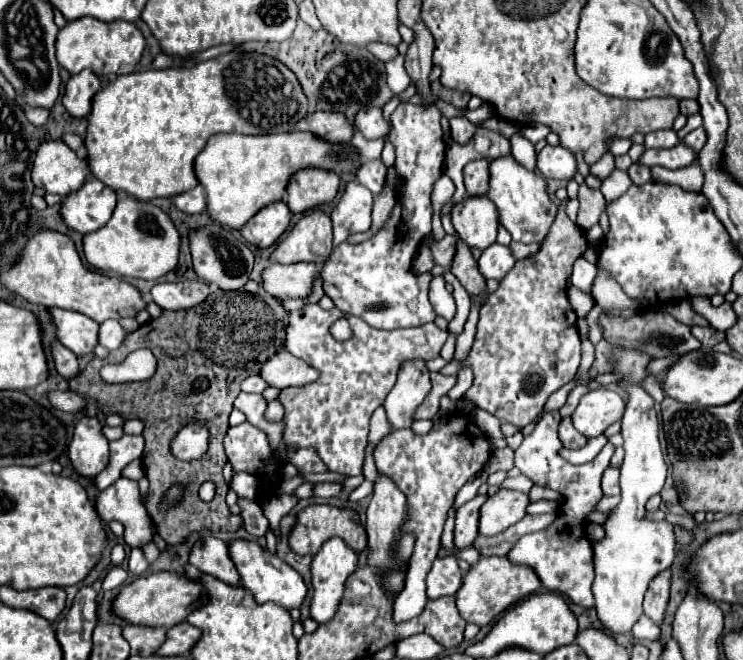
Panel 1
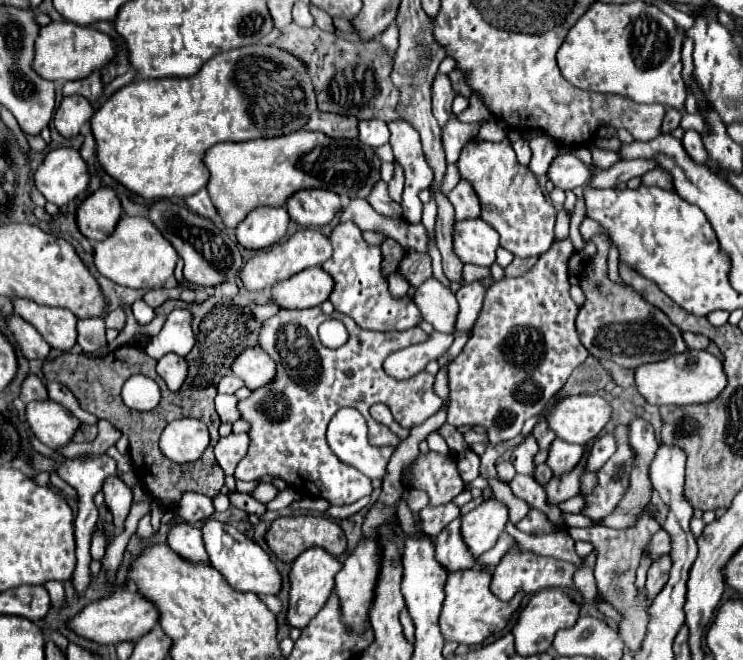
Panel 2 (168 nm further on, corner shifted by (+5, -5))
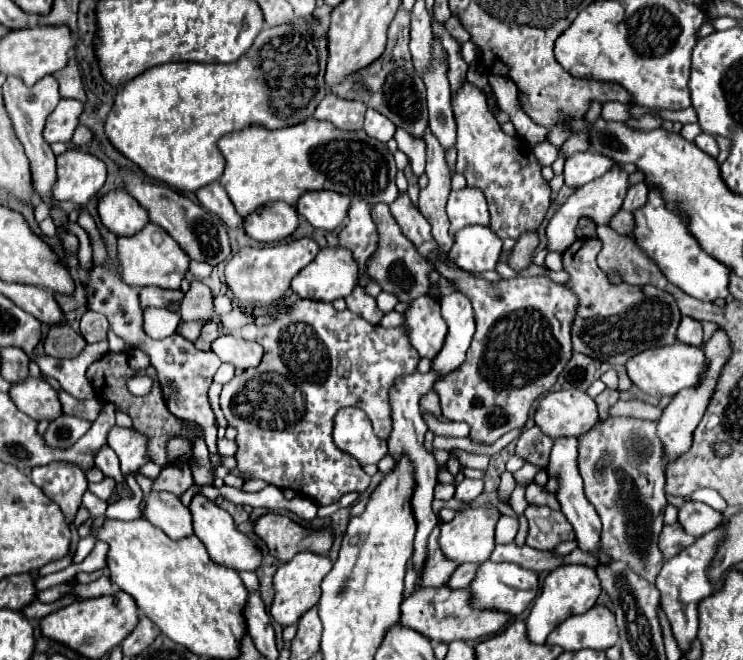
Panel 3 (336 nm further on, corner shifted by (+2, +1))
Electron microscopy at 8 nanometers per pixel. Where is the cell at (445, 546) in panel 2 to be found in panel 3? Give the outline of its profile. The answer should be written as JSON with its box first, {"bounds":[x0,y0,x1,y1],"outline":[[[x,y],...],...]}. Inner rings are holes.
{"bounds":[419,528,457,588],"outline":[[[435,528],[431,532],[431,536],[427,538],[427,560],[423,564],[423,570],[419,574],[419,588],[439,588],[443,586],[443,582],[453,574],[453,570],[457,568],[451,560],[447,560],[441,552],[439,552],[439,528]]]}

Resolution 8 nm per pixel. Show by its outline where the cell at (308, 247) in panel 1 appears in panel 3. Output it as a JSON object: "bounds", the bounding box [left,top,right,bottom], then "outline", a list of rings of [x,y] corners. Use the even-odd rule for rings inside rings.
{"bounds":[225,238,319,306],"outline":[[[299,238],[299,240],[289,240],[283,244],[271,244],[271,246],[241,248],[225,264],[227,286],[233,292],[233,296],[245,304],[261,304],[261,306],[275,304],[285,296],[293,276],[301,268],[305,268],[317,256],[317,252],[319,252],[319,246],[313,238]]]}

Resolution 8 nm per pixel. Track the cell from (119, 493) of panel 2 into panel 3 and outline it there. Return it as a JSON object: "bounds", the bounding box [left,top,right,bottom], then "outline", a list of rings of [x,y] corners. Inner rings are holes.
{"bounds":[95,446,125,482],"outline":[[[103,446],[99,448],[99,452],[95,454],[95,466],[109,478],[113,478],[115,482],[123,482],[125,476],[121,474],[119,470],[119,458],[115,456],[115,452],[109,448],[109,446]]]}

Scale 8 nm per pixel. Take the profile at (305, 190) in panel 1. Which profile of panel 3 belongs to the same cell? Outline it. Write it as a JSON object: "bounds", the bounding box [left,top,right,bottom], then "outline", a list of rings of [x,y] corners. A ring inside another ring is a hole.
{"bounds":[297,190,349,230],"outline":[[[315,190],[305,192],[297,202],[297,212],[319,230],[335,230],[343,224],[347,210],[349,210],[349,196],[329,192],[329,190]]]}

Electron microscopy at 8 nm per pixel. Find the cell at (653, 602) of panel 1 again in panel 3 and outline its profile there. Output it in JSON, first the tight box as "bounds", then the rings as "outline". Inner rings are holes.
{"bounds":[659,522,697,560],"outline":[[[675,522],[675,524],[667,524],[667,526],[663,528],[663,532],[661,532],[661,536],[659,536],[659,548],[661,548],[665,560],[669,560],[669,558],[677,556],[683,548],[691,546],[695,540],[697,540],[695,536],[683,532],[681,524]]]}

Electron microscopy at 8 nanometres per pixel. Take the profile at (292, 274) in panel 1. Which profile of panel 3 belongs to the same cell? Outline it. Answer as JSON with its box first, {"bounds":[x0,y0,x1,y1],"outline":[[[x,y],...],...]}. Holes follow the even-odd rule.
{"bounds":[291,248,359,302],"outline":[[[321,248],[319,256],[315,256],[315,260],[293,278],[291,288],[301,298],[335,302],[337,298],[349,296],[357,286],[357,280],[359,280],[359,266],[355,264],[353,254],[347,252],[347,248]]]}

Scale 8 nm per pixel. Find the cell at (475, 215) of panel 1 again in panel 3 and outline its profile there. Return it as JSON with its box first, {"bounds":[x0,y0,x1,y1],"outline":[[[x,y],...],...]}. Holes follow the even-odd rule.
{"bounds":[449,226,501,274],"outline":[[[469,226],[457,232],[449,258],[463,270],[481,274],[495,270],[501,256],[501,238],[485,226]]]}

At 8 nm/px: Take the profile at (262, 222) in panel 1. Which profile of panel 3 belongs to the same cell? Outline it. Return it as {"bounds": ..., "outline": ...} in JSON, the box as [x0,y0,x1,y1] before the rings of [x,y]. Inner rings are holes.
{"bounds":[243,202,299,242],"outline":[[[271,202],[257,208],[243,220],[245,232],[257,242],[281,242],[289,238],[299,226],[299,214],[285,202]]]}

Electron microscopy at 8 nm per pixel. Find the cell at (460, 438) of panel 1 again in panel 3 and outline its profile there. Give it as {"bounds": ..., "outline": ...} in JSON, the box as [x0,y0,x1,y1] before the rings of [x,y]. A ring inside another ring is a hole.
{"bounds":[335,408,387,466],"outline":[[[343,408],[335,418],[335,444],[355,456],[361,466],[377,464],[387,454],[387,442],[371,430],[371,420],[359,408]]]}

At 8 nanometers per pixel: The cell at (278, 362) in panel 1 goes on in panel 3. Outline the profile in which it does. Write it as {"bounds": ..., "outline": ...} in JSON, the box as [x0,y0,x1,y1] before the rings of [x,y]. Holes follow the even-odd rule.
{"bounds":[211,334,263,370],"outline":[[[233,334],[219,336],[211,344],[211,350],[221,358],[221,362],[229,362],[241,370],[257,366],[263,358],[263,348],[257,342],[247,342]]]}

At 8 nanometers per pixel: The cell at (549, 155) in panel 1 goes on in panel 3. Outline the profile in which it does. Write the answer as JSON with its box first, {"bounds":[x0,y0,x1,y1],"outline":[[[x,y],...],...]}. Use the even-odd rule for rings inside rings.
{"bounds":[565,152,615,188],"outline":[[[577,152],[565,162],[565,184],[569,188],[581,188],[583,184],[601,178],[611,170],[615,162],[597,152]]]}

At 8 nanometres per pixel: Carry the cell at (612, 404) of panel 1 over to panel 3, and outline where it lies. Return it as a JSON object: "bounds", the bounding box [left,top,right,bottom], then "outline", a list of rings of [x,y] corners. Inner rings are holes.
{"bounds":[535,390,599,438],"outline":[[[559,390],[547,394],[535,412],[535,424],[551,438],[579,436],[599,420],[597,404],[581,390]]]}

